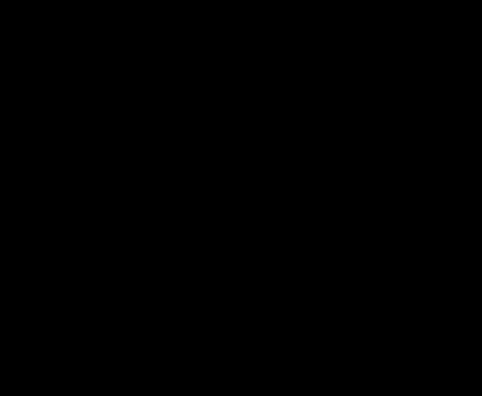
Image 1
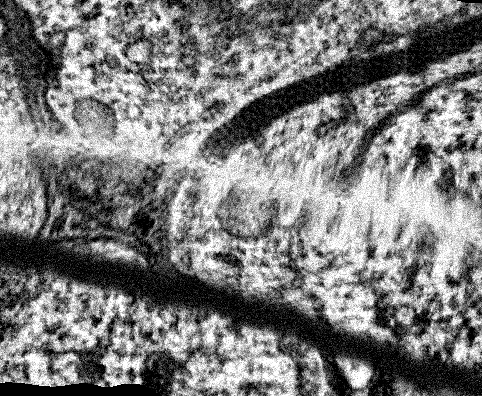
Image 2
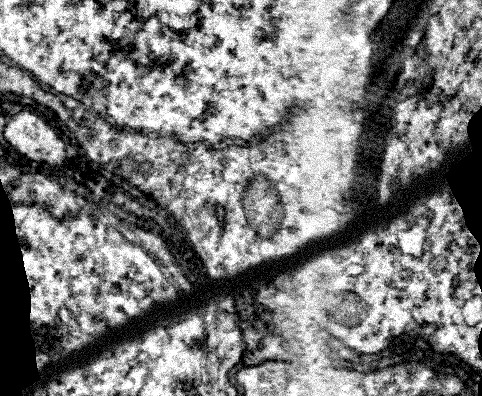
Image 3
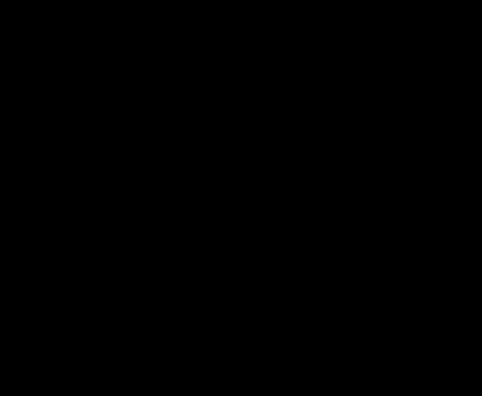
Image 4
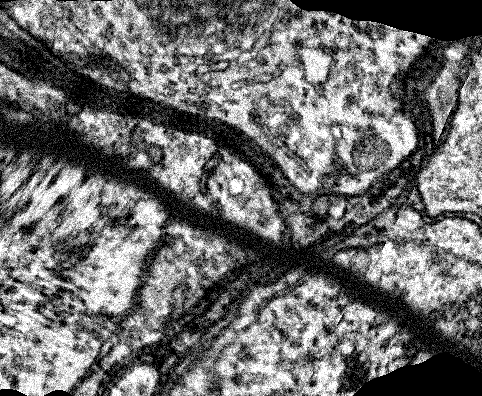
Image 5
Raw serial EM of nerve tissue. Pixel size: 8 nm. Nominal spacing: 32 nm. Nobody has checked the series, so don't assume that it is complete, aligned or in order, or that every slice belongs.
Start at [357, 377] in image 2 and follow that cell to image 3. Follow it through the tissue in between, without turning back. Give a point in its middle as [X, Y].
[33, 141]

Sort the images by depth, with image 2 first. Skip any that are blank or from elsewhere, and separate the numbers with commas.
2, 3, 5

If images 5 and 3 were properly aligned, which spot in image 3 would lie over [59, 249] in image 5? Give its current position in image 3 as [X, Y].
[183, 63]

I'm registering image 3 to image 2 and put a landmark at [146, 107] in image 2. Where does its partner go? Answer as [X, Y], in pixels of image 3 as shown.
[357, 255]

